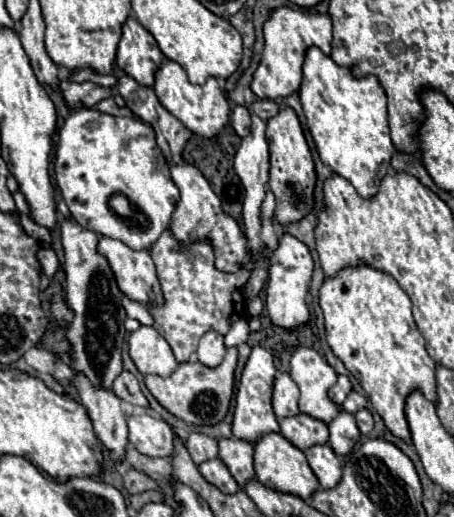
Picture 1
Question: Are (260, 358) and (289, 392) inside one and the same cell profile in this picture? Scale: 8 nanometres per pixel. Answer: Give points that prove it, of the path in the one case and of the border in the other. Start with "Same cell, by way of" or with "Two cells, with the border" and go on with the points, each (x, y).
Two cells, with the border (277, 371), (274, 378), (272, 390), (272, 408), (278, 420)

